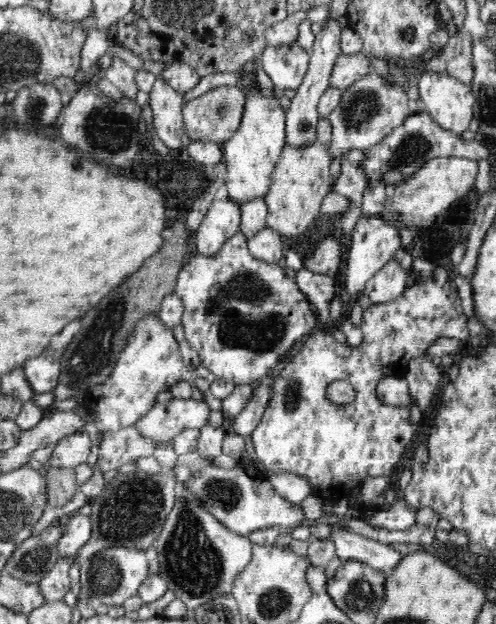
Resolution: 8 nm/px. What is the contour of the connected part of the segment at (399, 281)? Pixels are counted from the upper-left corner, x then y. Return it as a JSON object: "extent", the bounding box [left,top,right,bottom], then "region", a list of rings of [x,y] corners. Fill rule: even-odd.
{"extent":[366,259,406,305],"region":[[[391,259],[366,283],[366,296],[373,305],[395,300],[406,288],[406,273],[406,270]]]}

